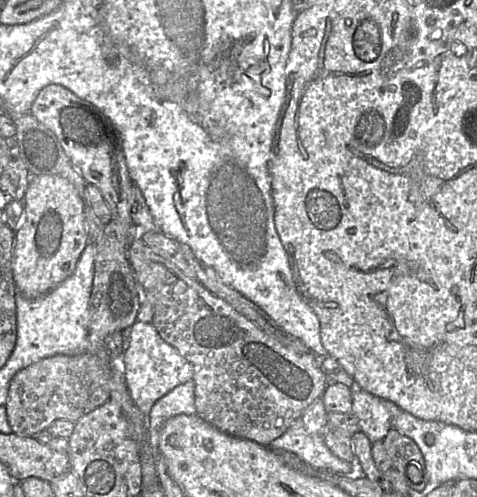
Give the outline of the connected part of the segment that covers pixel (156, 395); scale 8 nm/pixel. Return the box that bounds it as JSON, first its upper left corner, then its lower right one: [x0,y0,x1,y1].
[122,321,193,419]

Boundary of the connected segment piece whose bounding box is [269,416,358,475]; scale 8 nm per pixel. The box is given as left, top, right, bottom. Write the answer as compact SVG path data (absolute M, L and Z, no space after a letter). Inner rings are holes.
M302 416L297 418L284 434L276 438L271 449L294 453L314 468L330 467L340 475L358 474L356 463L350 463L334 455L327 447L324 436L309 433Z

